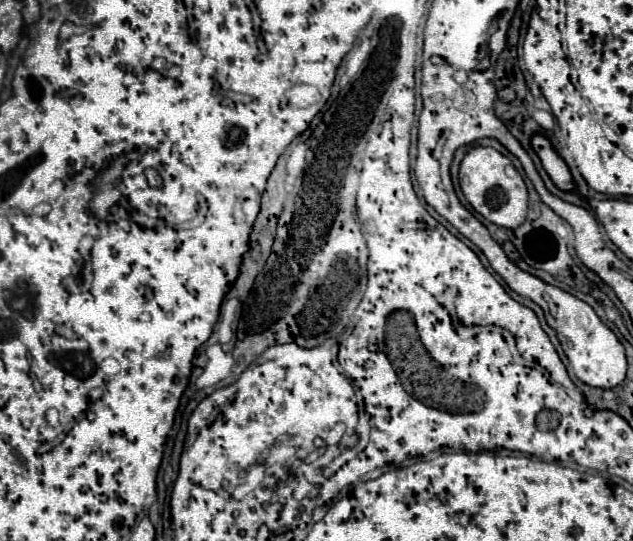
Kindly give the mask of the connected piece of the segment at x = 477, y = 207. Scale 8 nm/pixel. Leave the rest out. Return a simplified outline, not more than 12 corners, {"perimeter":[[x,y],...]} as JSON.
{"perimeter":[[472,146],[458,177],[488,221],[516,229],[526,183],[494,147]]}

